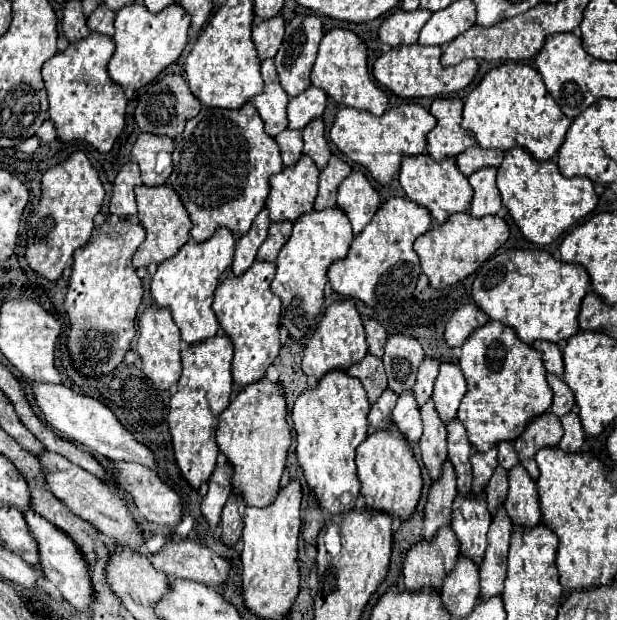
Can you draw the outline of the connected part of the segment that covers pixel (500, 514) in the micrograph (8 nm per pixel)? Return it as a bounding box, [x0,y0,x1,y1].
[480,505,512,599]

